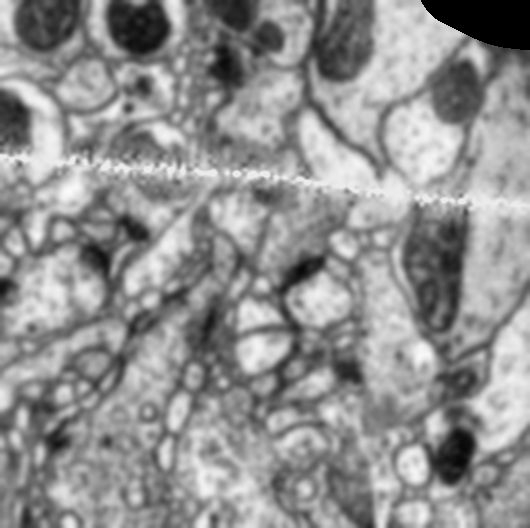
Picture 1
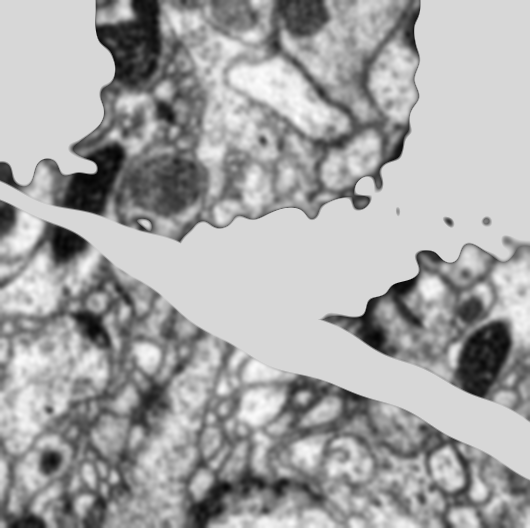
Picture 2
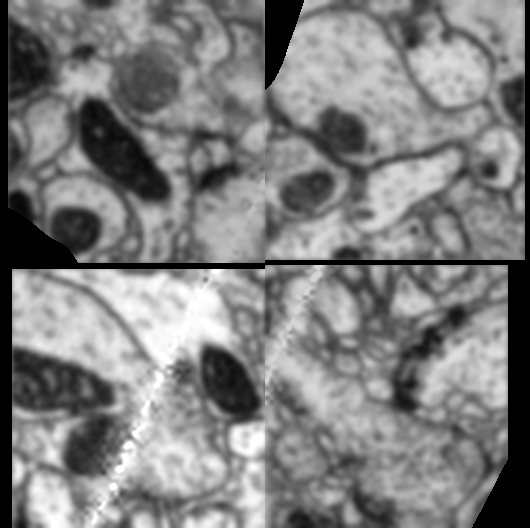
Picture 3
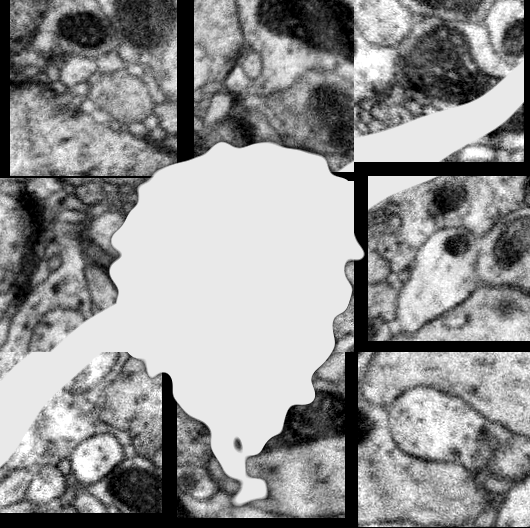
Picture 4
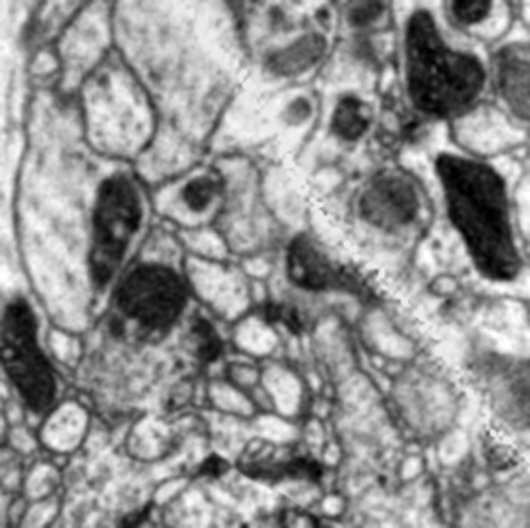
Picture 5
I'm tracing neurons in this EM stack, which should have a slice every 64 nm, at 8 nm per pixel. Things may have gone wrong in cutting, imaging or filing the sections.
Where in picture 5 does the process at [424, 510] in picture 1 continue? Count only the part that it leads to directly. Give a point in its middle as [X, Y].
[44, 477]

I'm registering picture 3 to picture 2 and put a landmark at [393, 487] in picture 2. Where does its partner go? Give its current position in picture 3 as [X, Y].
[248, 505]

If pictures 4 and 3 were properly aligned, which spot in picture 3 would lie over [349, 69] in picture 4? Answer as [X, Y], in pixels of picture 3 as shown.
[115, 106]

